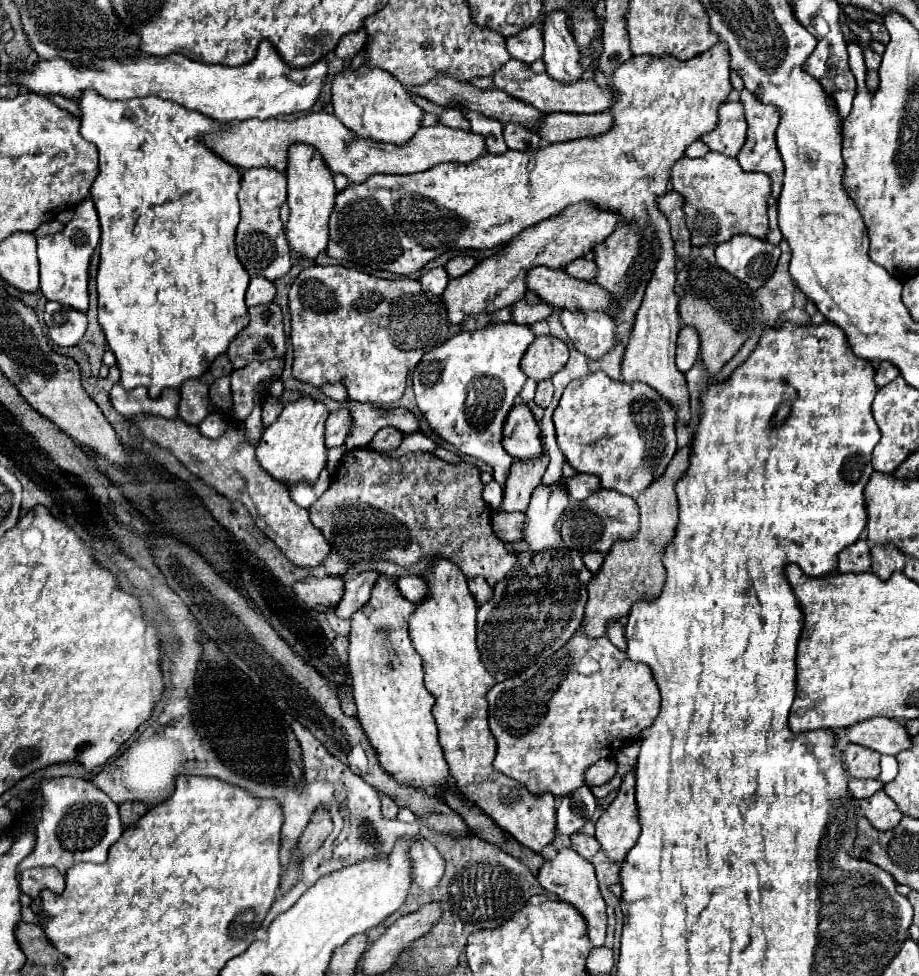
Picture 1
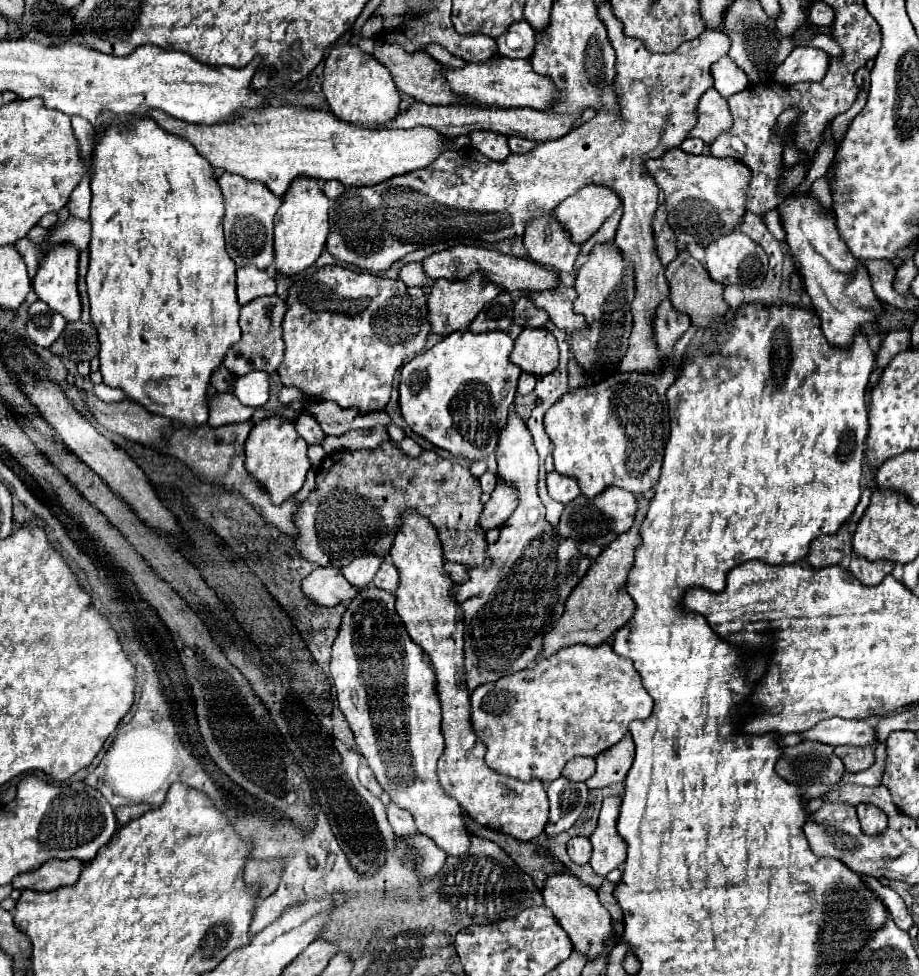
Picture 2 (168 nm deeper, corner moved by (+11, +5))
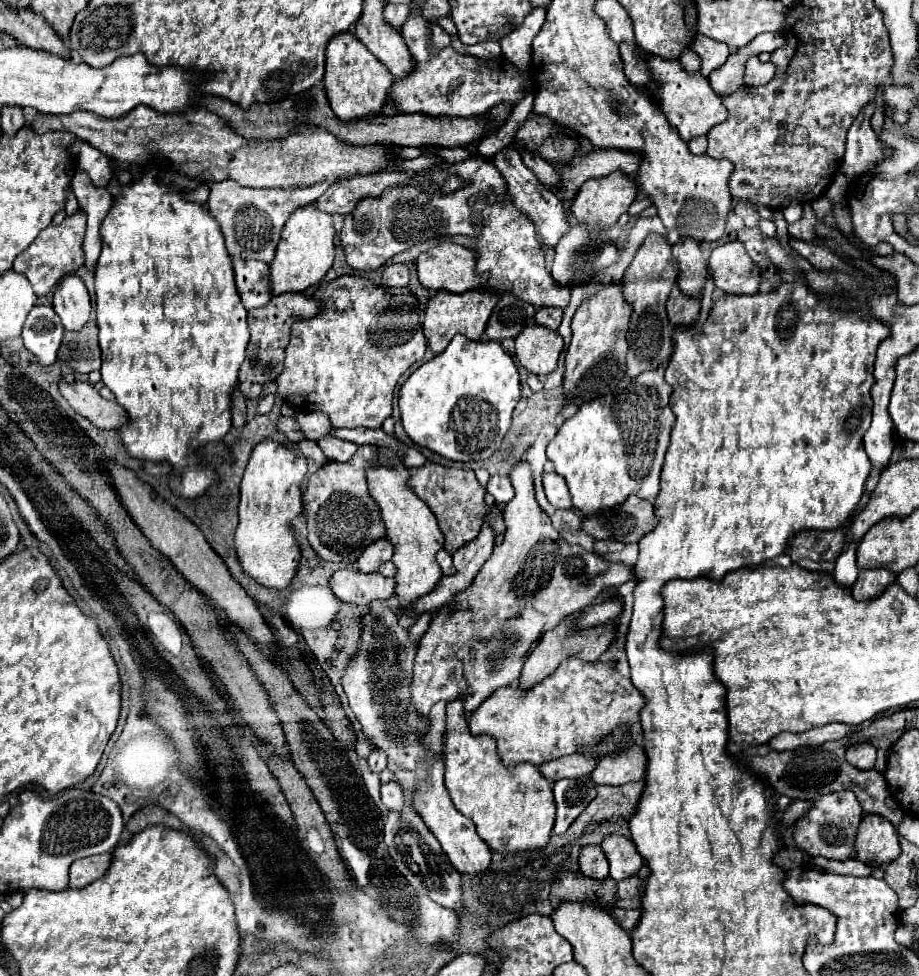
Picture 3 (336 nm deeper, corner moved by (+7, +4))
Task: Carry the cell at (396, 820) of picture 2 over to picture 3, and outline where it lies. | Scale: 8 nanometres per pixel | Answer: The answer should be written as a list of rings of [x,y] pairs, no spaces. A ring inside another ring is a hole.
[[[387,780],[381,784],[381,800],[389,810],[401,810],[403,808],[403,790],[395,780]]]

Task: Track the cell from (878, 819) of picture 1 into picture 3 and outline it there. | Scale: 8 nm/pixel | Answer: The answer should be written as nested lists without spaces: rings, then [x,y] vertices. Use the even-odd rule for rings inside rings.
[[[865,814],[855,838],[855,858],[871,868],[881,868],[901,856],[895,826],[877,814]]]

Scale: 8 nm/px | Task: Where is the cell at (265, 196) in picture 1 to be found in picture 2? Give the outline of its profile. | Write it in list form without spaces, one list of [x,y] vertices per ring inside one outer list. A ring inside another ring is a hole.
[[[223,173],[219,177],[219,187],[225,197],[225,241],[227,253],[237,267],[255,265],[257,269],[269,269],[273,265],[273,217],[281,205],[281,199],[275,197],[269,187],[257,181],[239,179],[239,175]]]

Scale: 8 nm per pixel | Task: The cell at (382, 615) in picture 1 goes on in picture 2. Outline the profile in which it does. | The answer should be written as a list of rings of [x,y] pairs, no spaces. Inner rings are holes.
[[[367,587],[357,593],[347,607],[331,653],[331,675],[337,689],[337,703],[347,717],[351,731],[355,733],[355,743],[361,755],[367,759],[367,765],[375,773],[385,793],[391,795],[393,803],[409,811],[415,817],[417,829],[431,837],[439,849],[449,855],[463,855],[469,849],[469,833],[461,817],[461,807],[453,797],[445,795],[435,771],[437,759],[443,751],[441,707],[435,689],[435,675],[423,649],[407,635],[393,605],[393,593]]]

